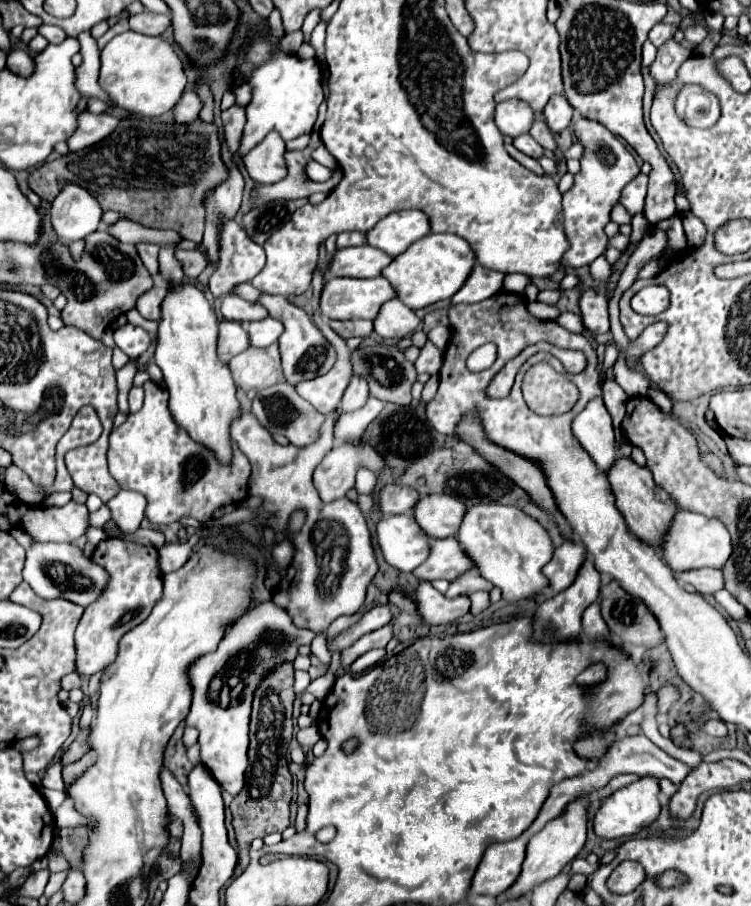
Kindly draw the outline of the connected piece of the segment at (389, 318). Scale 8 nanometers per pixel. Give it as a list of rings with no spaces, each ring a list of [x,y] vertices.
[[[391,299],[381,307],[375,319],[375,333],[383,339],[403,339],[411,335],[419,327],[419,323],[421,319],[413,309],[409,309],[399,299]]]

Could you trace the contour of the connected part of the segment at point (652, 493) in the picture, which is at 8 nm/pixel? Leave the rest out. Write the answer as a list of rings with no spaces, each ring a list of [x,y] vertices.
[[[617,457],[615,465],[609,471],[609,483],[613,489],[613,495],[617,499],[617,507],[623,513],[627,527],[633,535],[637,535],[641,541],[645,541],[651,547],[661,547],[667,529],[671,527],[671,521],[675,519],[675,513],[679,511],[679,507],[675,505],[673,497],[669,493],[665,493],[659,485],[655,487],[653,475],[649,469],[635,465],[631,459],[625,457]]]

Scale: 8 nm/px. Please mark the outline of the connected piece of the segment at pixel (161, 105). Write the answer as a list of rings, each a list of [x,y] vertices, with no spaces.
[[[125,31],[113,37],[101,51],[99,85],[115,105],[143,117],[159,117],[181,99],[187,77],[183,73],[181,59],[163,37]]]

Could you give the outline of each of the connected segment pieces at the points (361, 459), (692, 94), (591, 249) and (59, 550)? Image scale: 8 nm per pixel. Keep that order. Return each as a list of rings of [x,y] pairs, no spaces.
[[[347,441],[331,449],[315,469],[315,487],[321,495],[321,501],[331,503],[339,497],[345,497],[347,491],[355,487],[355,473],[359,467],[381,473],[387,463],[383,453],[369,443]]]
[[[681,89],[677,95],[677,113],[691,127],[711,127],[719,119],[719,101],[705,89]]]
[[[581,119],[573,125],[573,133],[583,143],[585,153],[581,157],[581,171],[575,175],[573,189],[563,193],[563,221],[571,243],[571,249],[563,257],[563,265],[583,267],[591,265],[607,249],[607,235],[603,229],[611,221],[611,209],[619,203],[623,187],[639,175],[639,165],[627,147],[597,121]]]
[[[35,541],[31,549],[27,549],[27,561],[23,569],[23,579],[31,585],[31,589],[43,599],[67,599],[81,607],[97,601],[99,593],[107,587],[107,569],[95,565],[91,557],[87,557],[73,543],[39,543]]]

